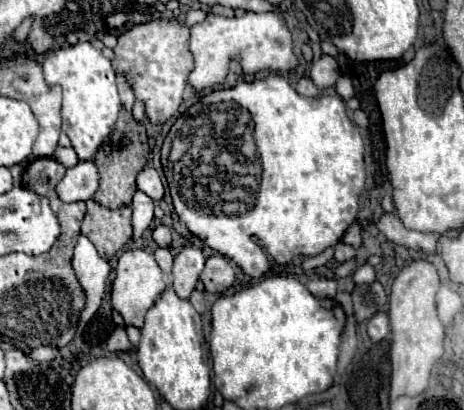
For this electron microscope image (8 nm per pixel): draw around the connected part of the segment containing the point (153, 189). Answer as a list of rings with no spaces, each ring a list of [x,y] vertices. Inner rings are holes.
[[[144,167],[140,173],[138,173],[138,179],[136,179],[136,185],[140,191],[144,191],[150,199],[154,201],[160,201],[164,197],[164,187],[162,187],[162,181],[160,181],[160,175],[156,173],[154,167]]]

